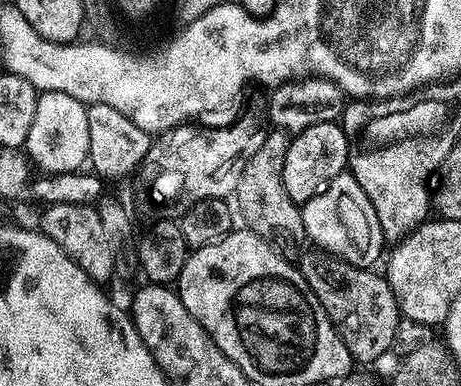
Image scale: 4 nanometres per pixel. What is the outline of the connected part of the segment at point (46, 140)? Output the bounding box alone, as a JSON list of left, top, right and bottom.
[23,92,89,175]

